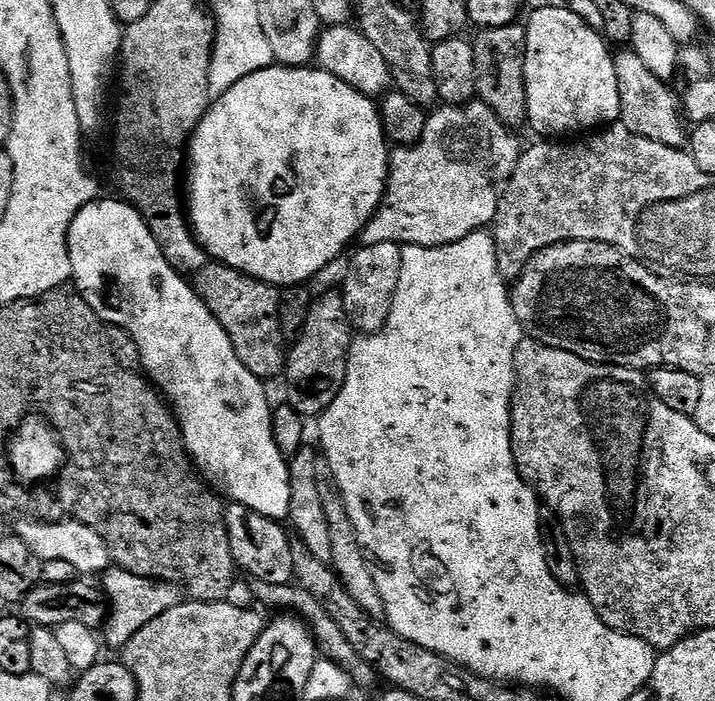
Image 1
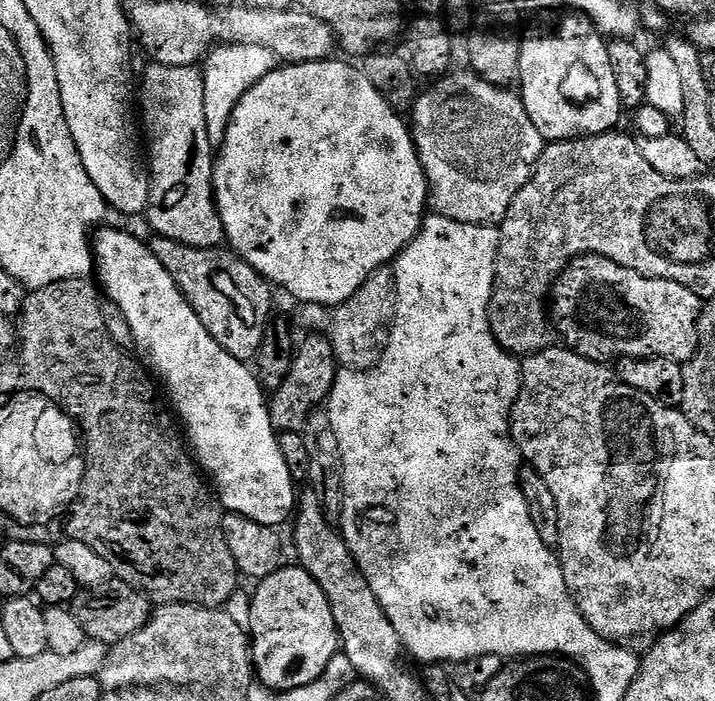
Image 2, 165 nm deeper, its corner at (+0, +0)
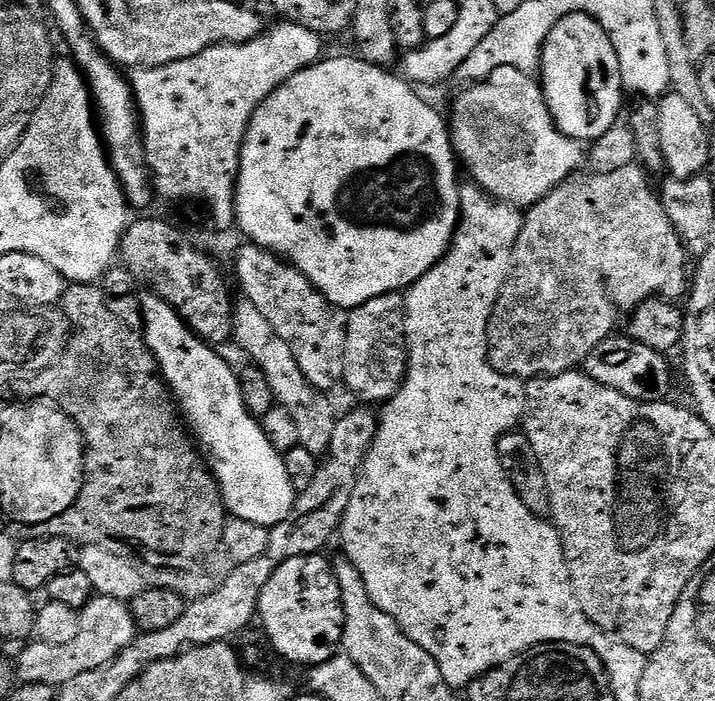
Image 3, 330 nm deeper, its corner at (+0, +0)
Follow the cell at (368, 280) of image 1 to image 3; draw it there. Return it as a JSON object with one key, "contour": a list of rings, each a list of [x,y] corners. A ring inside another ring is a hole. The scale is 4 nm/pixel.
{"contour":[[[391,292],[351,309],[346,316],[346,354],[343,383],[368,406],[380,406],[393,400],[408,373],[408,350],[404,338],[404,297]]]}

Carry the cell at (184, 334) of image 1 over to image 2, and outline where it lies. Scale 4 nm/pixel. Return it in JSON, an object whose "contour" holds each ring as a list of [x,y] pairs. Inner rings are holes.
{"contour":[[[101,227],[94,236],[94,272],[97,277],[100,275],[99,287],[124,315],[137,346],[144,351],[143,359],[150,365],[151,371],[161,381],[164,379],[168,383],[167,399],[170,404],[172,399],[171,407],[179,423],[186,429],[186,440],[197,465],[214,485],[215,495],[228,512],[254,518],[254,522],[262,522],[271,528],[280,526],[287,516],[289,519],[293,515],[298,503],[298,488],[279,449],[278,433],[268,413],[269,397],[257,373],[245,361],[231,356],[209,334],[206,326],[202,326],[198,314],[194,314],[190,302],[177,286],[176,279],[169,274],[166,266],[162,266],[162,262],[158,262],[147,243],[143,244],[138,237],[120,228],[108,227]]]}

